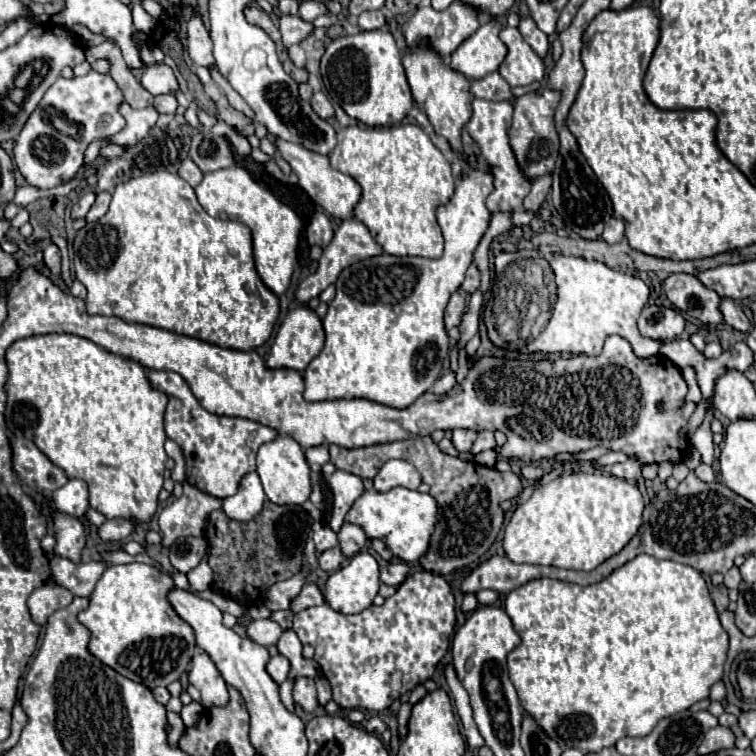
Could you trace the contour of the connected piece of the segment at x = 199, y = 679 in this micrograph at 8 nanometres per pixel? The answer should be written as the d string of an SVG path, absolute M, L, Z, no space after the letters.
M206 652L196 654L192 658L192 668L188 672L188 680L192 686L196 686L200 690L204 708L222 706L222 704L226 704L226 700L230 700L226 682Z

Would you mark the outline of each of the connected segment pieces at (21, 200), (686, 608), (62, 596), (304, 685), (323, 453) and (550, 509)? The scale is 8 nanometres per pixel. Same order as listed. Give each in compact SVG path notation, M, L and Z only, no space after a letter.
M24 184L24 186L16 186L16 198L14 198L14 202L16 202L18 206L28 206L28 204L36 202L36 200L42 198L42 196L44 196L42 190Z
M642 554L642 556L636 556L634 560L628 560L622 568L616 568L610 576L606 576L606 580L600 580L598 584L590 584L590 586L570 584L570 582L562 582L562 580L552 580L552 578L530 580L506 596L504 610L510 616L514 630L522 638L520 646L516 646L508 654L510 680L518 692L520 704L528 714L534 716L534 720L544 728L544 732L552 740L556 740L562 748L578 748L584 752L598 752L606 746L614 746L624 736L646 736L652 732L652 728L662 718L668 718L672 714L688 710L694 702L708 698L710 686L722 678L722 668L724 668L726 652L728 652L728 634L720 626L706 580L702 578L702 574L698 570L694 570L686 564L678 564L672 560L656 560L648 554Z
M44 584L42 588L34 590L32 596L28 598L28 608L30 608L32 620L36 624L44 626L48 616L54 614L58 608L64 608L66 604L70 604L70 600L74 600L74 596L66 588Z
M296 678L294 684L294 702L302 706L304 712L316 712L320 708L318 700L316 700L316 686L312 678Z
M314 446L314 448L308 448L308 450L306 450L306 460L308 460L310 464L320 464L320 466L324 466L326 462L330 462L328 448L326 448L326 446Z
M564 474L548 484L542 484L526 502L516 506L504 530L504 550L506 556L516 564L542 564L588 572L610 556L618 554L630 542L642 524L642 510L644 500L636 484L630 484L612 474Z

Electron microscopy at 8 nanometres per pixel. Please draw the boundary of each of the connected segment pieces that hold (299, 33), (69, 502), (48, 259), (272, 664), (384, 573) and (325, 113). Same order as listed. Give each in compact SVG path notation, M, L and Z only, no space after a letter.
M280 16L280 34L286 48L300 44L314 30L314 24L304 22L300 16Z
M70 478L64 486L60 486L58 490L52 492L52 502L58 512L82 518L86 514L86 510L90 508L86 482L78 480L78 478Z
M50 242L46 246L46 250L44 250L44 262L46 262L46 266L50 268L50 272L54 276L60 276L60 248L54 242Z
M276 654L270 658L268 662L268 674L276 680L276 682L284 682L288 678L288 672L290 672L290 662L288 658L284 658L282 654Z
M390 562L388 566L384 566L380 570L380 580L384 584L390 584L390 586L398 586L402 584L402 580L408 576L410 572L410 566L404 564L404 562Z
M318 91L314 96L312 96L312 100L310 100L310 104L312 104L312 108L314 108L314 112L320 116L320 118L330 118L330 116L334 116L335 111L332 105L332 102L324 92Z

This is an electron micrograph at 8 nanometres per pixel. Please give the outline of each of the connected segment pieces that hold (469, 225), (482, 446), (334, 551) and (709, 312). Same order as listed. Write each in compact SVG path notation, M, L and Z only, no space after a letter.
M470 156L468 162L466 162L466 170L462 172L462 176L458 178L456 182L456 192L452 194L452 198L446 202L446 204L440 204L438 210L436 210L436 218L438 218L438 224L442 224L442 234L444 234L444 254L436 260L428 260L428 258L418 258L418 256L404 256L404 258L398 258L398 256L390 256L390 254L380 254L380 256L374 256L374 258L368 258L368 260L362 260L362 262L356 262L348 268L344 268L336 280L336 296L334 300L328 304L328 314L324 316L322 324L324 324L324 330L326 330L326 344L322 348L322 352L308 364L308 368L304 370L304 382L306 382L306 390L304 390L304 398L308 402L320 402L320 400L336 400L336 398L366 398L366 400L374 400L374 402L380 402L380 404L386 404L386 406L392 406L392 408L406 408L410 406L416 398L420 398L426 390L432 388L432 384L440 378L442 374L442 364L444 364L444 358L448 356L448 334L446 328L444 328L444 308L452 296L452 292L456 292L464 280L464 274L468 270L468 266L472 264L474 260L474 250L478 246L478 242L482 240L484 232L488 230L488 224L490 224L490 210L486 208L486 198L490 196L490 192L494 190L494 176L492 176L492 170L490 168L484 168L478 160L478 156Z
M484 430L484 432L478 432L478 438L476 438L476 442L474 442L474 446L472 446L470 452L478 454L478 452L484 452L484 450L490 450L490 448L496 448L494 432Z
M330 548L330 550L326 550L326 552L322 552L322 556L320 556L320 568L322 570L326 570L326 572L334 572L334 570L338 570L342 564L344 564L344 556L342 556L342 550L340 548Z
M670 274L664 280L664 292L668 300L692 318L704 324L720 324L722 314L718 310L718 294L706 288L694 274Z

